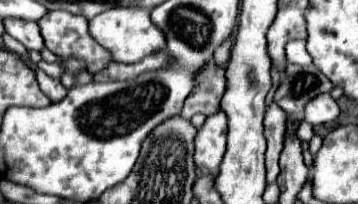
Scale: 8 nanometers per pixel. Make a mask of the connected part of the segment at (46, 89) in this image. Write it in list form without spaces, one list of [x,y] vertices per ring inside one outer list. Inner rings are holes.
[[[42,70],[36,72],[36,78],[38,78],[38,84],[40,84],[40,90],[52,100],[52,102],[60,102],[68,90],[60,84],[60,80],[52,80],[50,76],[46,76]]]

